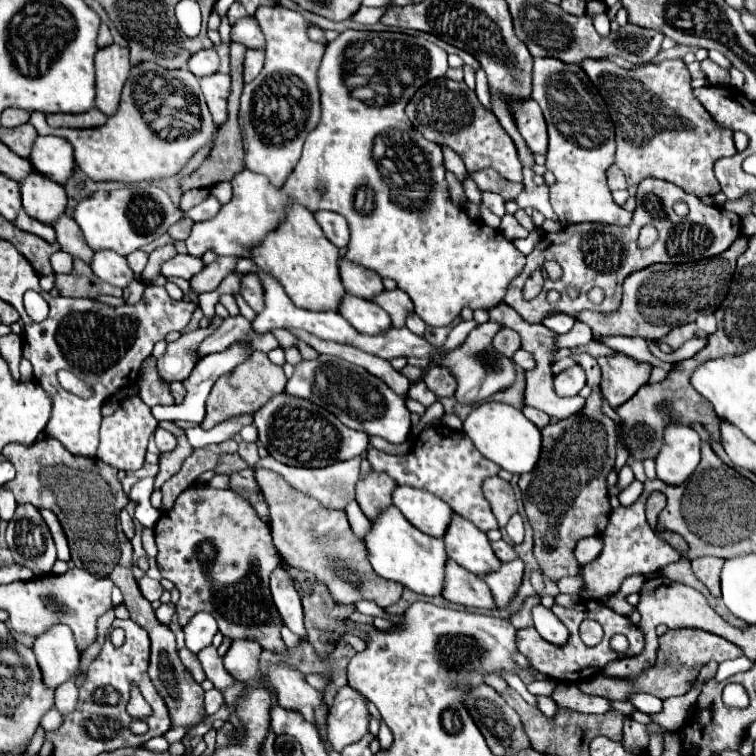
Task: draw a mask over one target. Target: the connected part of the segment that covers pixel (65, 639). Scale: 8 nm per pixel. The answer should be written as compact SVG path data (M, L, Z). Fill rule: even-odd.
M64 625L50 627L34 641L32 649L42 671L42 681L48 689L66 683L78 669L80 653L76 651L72 631Z

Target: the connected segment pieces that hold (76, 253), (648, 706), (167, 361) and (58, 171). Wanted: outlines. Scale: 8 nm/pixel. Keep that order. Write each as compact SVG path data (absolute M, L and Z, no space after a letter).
M62 215L52 227L56 229L62 251L70 253L74 259L80 259L88 265L92 263L94 251L88 247L88 243L84 243L84 235L80 235L80 227L74 223L74 219Z
M632 693L628 697L628 701L640 709L642 713L658 713L662 709L662 701L654 695L648 695L648 693Z
M214 315L212 323L206 329L196 329L192 333L184 333L178 341L168 343L166 355L162 355L158 359L158 375L164 377L166 383L186 379L192 371L192 365L196 365L196 357L194 357L196 347L200 345L202 339L212 335L220 327L222 321L224 321L222 317Z
M50 135L38 137L38 141L32 147L30 163L38 173L46 175L58 185L66 185L66 181L72 179L76 167L72 145L66 139L50 137Z

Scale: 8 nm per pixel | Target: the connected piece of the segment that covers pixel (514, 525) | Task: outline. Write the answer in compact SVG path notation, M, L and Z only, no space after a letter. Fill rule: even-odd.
M512 515L512 517L508 519L506 531L508 531L508 535L510 535L510 539L512 539L514 543L522 543L522 539L524 539L524 525L522 525L520 515Z

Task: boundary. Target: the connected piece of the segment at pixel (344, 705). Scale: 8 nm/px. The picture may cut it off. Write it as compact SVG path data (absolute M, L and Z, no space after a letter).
M350 685L338 691L332 711L328 713L328 741L332 743L334 751L342 751L346 745L368 735L370 713L366 701L368 699Z

